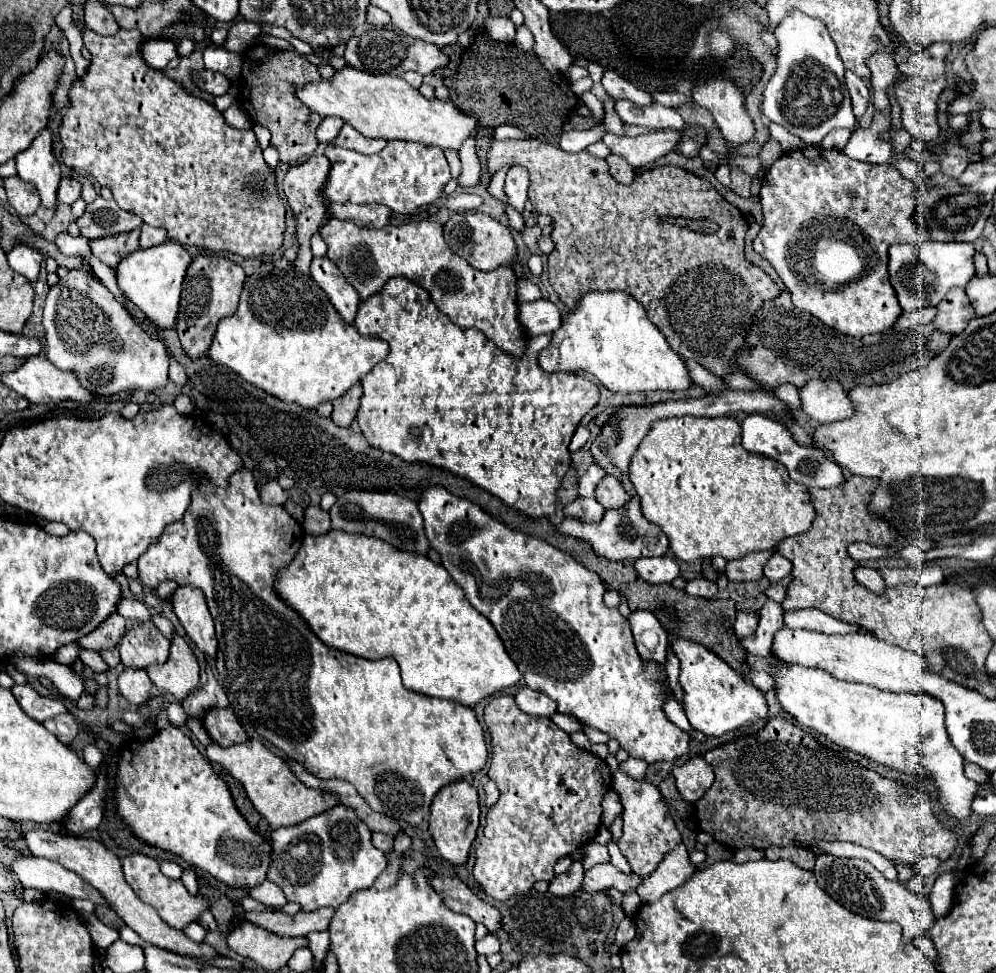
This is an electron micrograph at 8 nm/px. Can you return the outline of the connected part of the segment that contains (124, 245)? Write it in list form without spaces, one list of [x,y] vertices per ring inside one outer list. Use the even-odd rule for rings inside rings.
[[[140,229],[130,231],[130,233],[120,233],[114,237],[90,241],[90,247],[92,247],[92,253],[102,263],[106,263],[108,267],[114,269],[118,265],[118,261],[122,261],[124,257],[138,251],[138,235],[140,235]]]

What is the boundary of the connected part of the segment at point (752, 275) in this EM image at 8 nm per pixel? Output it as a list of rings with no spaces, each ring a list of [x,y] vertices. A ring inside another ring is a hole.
[[[506,139],[506,141],[494,141],[492,147],[488,149],[488,173],[494,175],[500,167],[526,167],[530,173],[530,189],[528,189],[528,199],[532,203],[532,207],[540,213],[540,215],[548,215],[552,217],[552,241],[556,243],[556,251],[552,255],[548,255],[548,271],[550,271],[550,285],[554,287],[554,291],[560,295],[562,303],[566,307],[574,305],[580,293],[586,291],[624,291],[628,295],[632,295],[638,303],[644,305],[648,319],[658,327],[658,331],[666,337],[666,341],[670,343],[670,347],[684,359],[692,359],[696,363],[700,363],[704,369],[708,369],[710,373],[736,373],[736,365],[734,365],[734,351],[744,345],[744,333],[750,327],[750,319],[754,315],[754,311],[758,307],[762,307],[764,301],[774,299],[780,293],[780,287],[756,265],[752,265],[746,255],[744,255],[744,235],[748,231],[748,223],[744,219],[744,215],[730,205],[716,189],[712,183],[696,177],[694,173],[682,169],[682,167],[674,167],[674,165],[666,165],[666,167],[654,167],[654,169],[646,169],[642,175],[638,175],[632,185],[622,185],[618,183],[610,171],[608,171],[608,163],[604,159],[596,159],[592,155],[588,155],[586,151],[580,153],[566,153],[554,145],[536,141],[536,139]]]

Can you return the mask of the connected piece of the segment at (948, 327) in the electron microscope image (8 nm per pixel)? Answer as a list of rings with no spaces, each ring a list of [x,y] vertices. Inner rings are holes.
[[[952,289],[946,297],[938,303],[938,313],[934,317],[934,325],[942,333],[960,333],[964,325],[974,317],[974,309],[964,293],[964,289]]]

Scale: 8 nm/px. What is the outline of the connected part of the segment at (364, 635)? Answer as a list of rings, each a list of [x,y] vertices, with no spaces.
[[[334,529],[326,535],[306,535],[292,565],[280,571],[276,593],[308,621],[326,645],[372,661],[394,657],[400,665],[404,685],[416,693],[474,707],[480,699],[512,687],[522,679],[492,623],[468,603],[450,573],[426,555],[400,551],[380,539]]]

